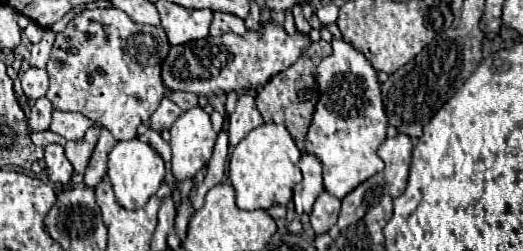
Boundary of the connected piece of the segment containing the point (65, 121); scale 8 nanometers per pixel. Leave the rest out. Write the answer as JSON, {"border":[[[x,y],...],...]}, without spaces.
{"border":[[[54,110],[52,116],[52,126],[50,130],[64,136],[66,140],[82,140],[84,132],[94,126],[92,120],[88,120],[86,116],[82,116],[80,112],[62,112],[62,110]]]}

